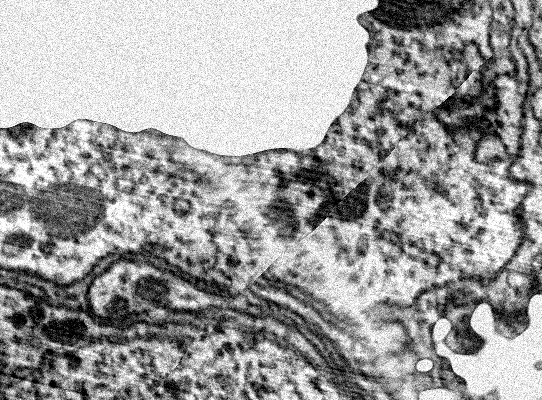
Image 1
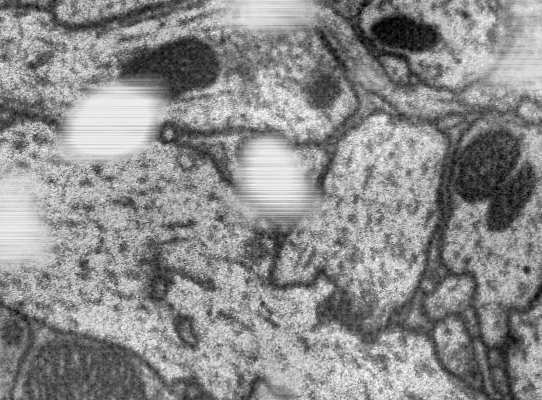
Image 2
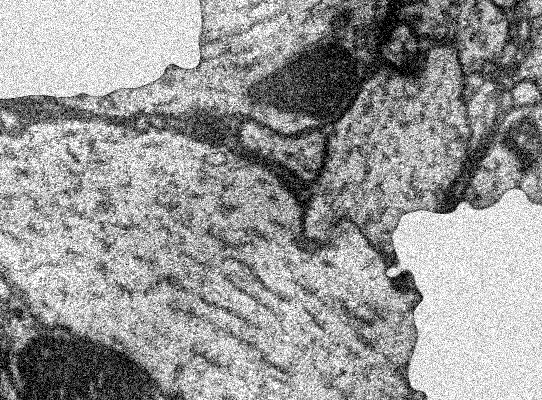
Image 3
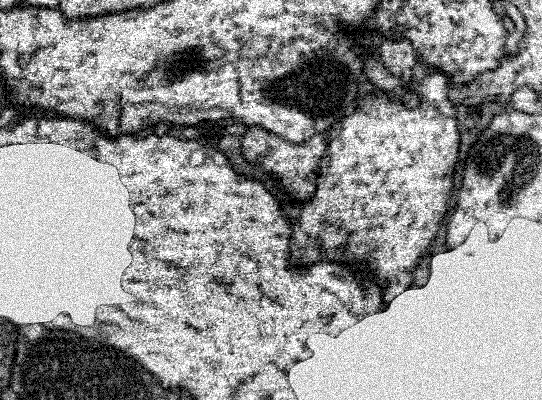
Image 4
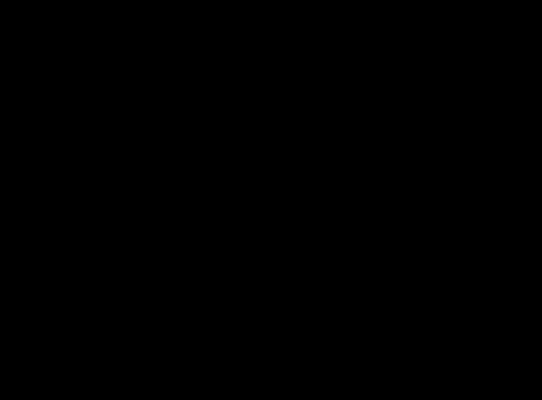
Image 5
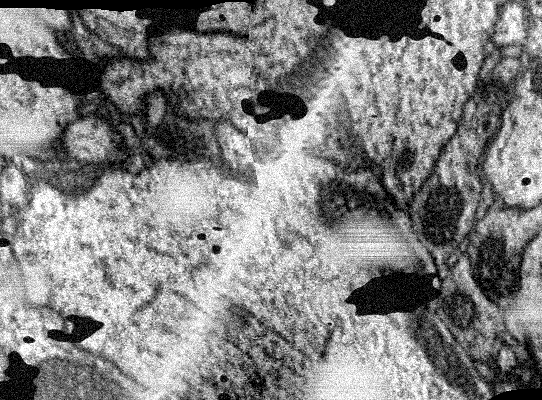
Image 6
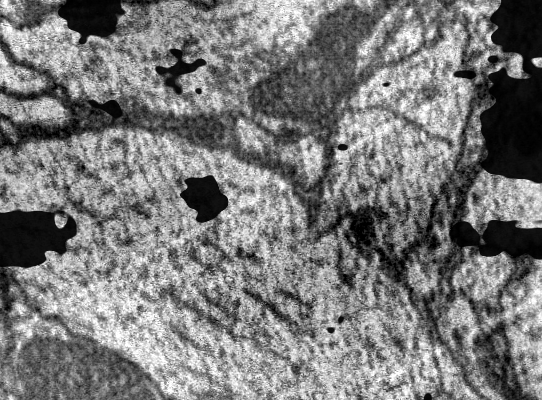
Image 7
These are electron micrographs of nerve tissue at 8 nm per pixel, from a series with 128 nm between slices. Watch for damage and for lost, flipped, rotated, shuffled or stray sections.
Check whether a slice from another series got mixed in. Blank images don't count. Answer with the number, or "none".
1

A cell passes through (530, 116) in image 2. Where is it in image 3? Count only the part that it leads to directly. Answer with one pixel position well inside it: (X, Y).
(525, 93)

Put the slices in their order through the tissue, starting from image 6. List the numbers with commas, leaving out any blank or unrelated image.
6, 7, 3, 4, 2

